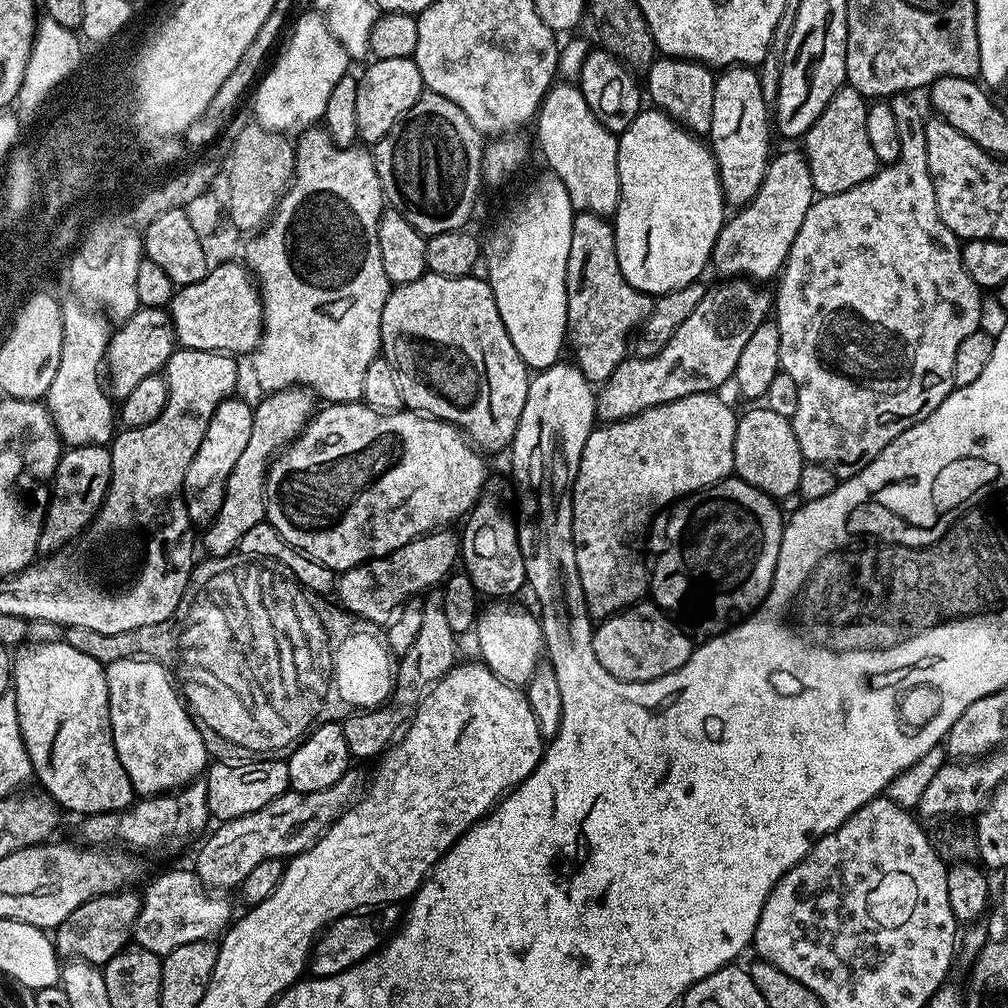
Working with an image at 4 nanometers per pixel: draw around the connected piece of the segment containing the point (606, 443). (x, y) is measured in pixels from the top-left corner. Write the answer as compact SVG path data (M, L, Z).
M699 392L698 394L690 394L686 398L678 398L674 402L666 402L662 406L647 408L625 420L613 420L593 427L592 432L586 438L586 446L582 446L580 465L576 471L576 481L572 484L572 533L574 534L574 546L578 558L578 578L582 578L582 594L586 598L588 613L592 615L593 621L606 620L615 612L622 612L624 609L632 607L643 597L640 596L643 592L645 595L649 591L650 572L646 567L646 560L640 557L640 552L636 549L636 543L639 542L640 535L642 535L642 540L645 533L649 531L657 513L695 493L704 491L705 488L711 488L712 485L719 484L721 480L727 480L733 475L737 419L737 413L732 413L731 406L720 397L720 394Z

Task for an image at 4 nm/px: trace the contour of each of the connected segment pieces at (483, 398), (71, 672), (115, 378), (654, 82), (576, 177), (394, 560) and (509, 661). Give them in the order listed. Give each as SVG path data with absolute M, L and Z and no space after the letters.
M427 271L422 278L414 282L395 285L389 291L386 298L386 306L382 306L382 326L380 327L380 350L383 359L398 370L398 386L402 386L402 398L404 408L413 412L419 412L433 420L444 420L448 424L453 424L461 432L470 437L471 443L475 445L481 453L500 452L511 445L514 434L518 430L518 422L522 418L522 410L526 406L526 394L528 393L528 382L530 379L530 369L522 362L518 350L514 350L514 342L510 342L510 334L506 334L506 326L502 322L502 314L498 314L498 302L494 302L494 294L487 279L479 275L459 276L458 278L446 278L442 274L434 274Z
M60 638L32 642L29 648L23 648L19 649L21 652L17 656L15 653L11 657L10 692L16 697L22 742L32 763L35 779L40 779L39 787L65 813L80 812L81 817L103 812L123 812L125 808L132 807L132 783L126 770L122 770L122 762L118 762L118 754L112 741L112 727L108 724L105 665L90 658L90 654L82 654L82 650L74 650L74 646Z
M162 308L136 309L130 319L123 321L120 328L108 337L108 348L104 352L106 365L106 388L113 401L123 402L142 382L142 378L157 375L177 347L176 331L172 328L172 317Z
M661 55L649 66L646 79L646 96L653 105L665 112L667 116L677 120L680 125L690 132L707 134L710 130L710 118L714 118L714 86L716 85L717 73L707 64L699 64L697 60L680 60L676 56Z
M553 83L534 117L540 152L545 162L552 167L549 168L551 175L562 178L566 194L570 194L570 202L576 212L615 217L620 201L617 133L598 122L594 110L590 110L586 98L575 83L560 83Z
M433 530L417 540L406 542L406 546L386 556L378 556L375 560L339 573L334 589L335 595L340 595L339 603L362 619L381 626L387 625L401 606L435 589L457 567L460 536L448 531L452 530Z
M500 598L497 599L495 602L488 602L488 604L479 609L476 623L474 625L474 631L478 636L478 650L479 650L479 659L483 662L483 664L489 668L495 676L498 678L502 678L502 682L506 682L507 684L514 684L517 686L524 686L527 685L528 679L530 678L530 674L534 674L534 670L538 667L539 664L542 662L542 657L545 655L544 650L544 635L542 634L542 626L540 625L540 618L539 615L535 611L532 612L528 608L523 608L520 604L512 604L516 602L509 602L507 599Z

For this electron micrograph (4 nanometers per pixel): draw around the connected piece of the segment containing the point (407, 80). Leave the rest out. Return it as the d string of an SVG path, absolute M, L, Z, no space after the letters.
M400 57L386 58L385 60L373 59L372 65L361 75L358 80L358 130L357 137L365 145L375 146L385 134L420 100L426 91L424 79L418 70L415 59Z

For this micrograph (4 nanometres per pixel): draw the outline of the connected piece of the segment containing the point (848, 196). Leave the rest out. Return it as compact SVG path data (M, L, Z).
M897 94L890 100L900 143L896 161L890 166L881 167L869 180L850 190L813 199L810 210L806 210L806 218L802 218L802 230L798 230L798 238L794 238L788 251L788 260L778 277L780 285L776 288L776 296L774 292L774 323L778 326L780 370L790 374L790 378L794 378L794 386L798 386L798 408L790 417L798 446L807 463L828 467L840 478L861 472L871 460L882 454L882 450L886 450L886 446L890 446L890 442L894 442L894 438L898 438L898 434L910 430L910 426L922 422L934 414L938 406L942 406L954 387L954 354L958 354L958 345L968 335L977 332L980 326L982 290L972 281L962 262L961 241L938 214L934 182L926 162L926 116L920 113L919 106L908 96L911 95Z

